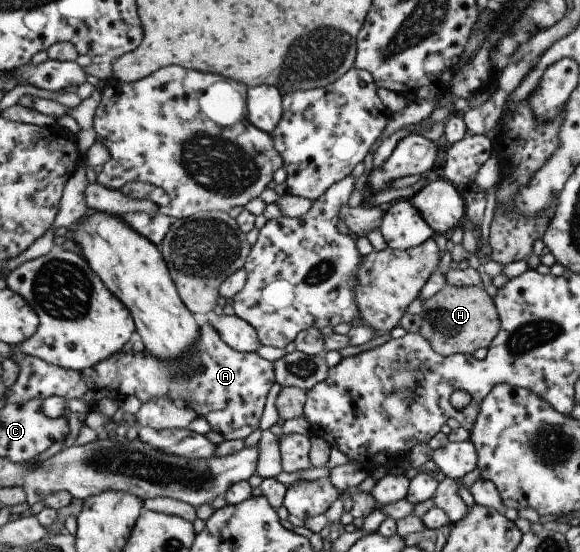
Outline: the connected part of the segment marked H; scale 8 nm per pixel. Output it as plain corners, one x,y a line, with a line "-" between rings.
444,285
434,296
421,302
421,323
418,332
439,355
471,354
478,348
487,348
499,329
499,316
492,299
482,287
455,287

